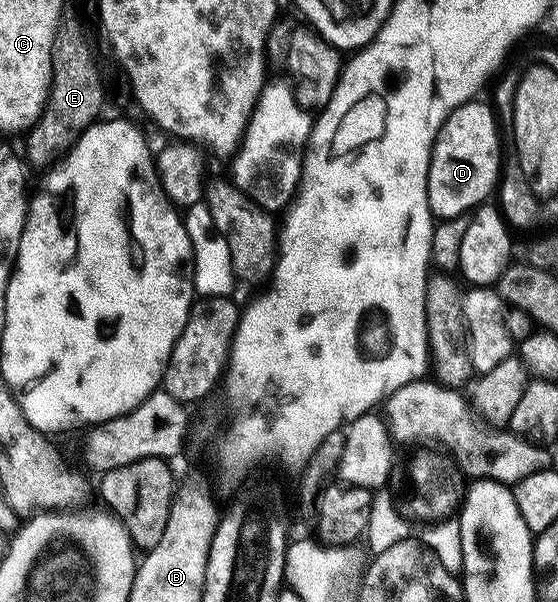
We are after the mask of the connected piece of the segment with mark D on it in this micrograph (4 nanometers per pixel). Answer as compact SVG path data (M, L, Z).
M482 100L464 102L447 116L441 125L437 138L433 141L433 154L429 157L429 179L427 192L429 193L429 208L438 219L457 218L461 213L472 211L482 205L489 193L494 193L499 182L499 175L503 169L503 145L497 135L497 118L493 110Z

